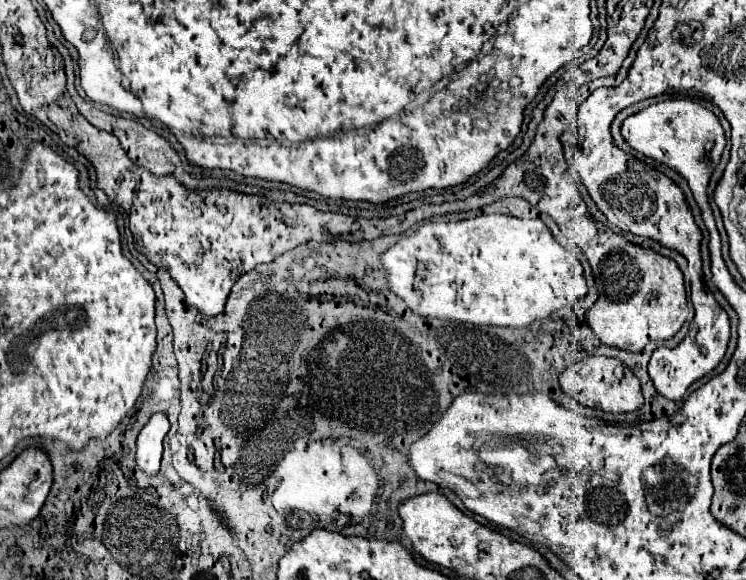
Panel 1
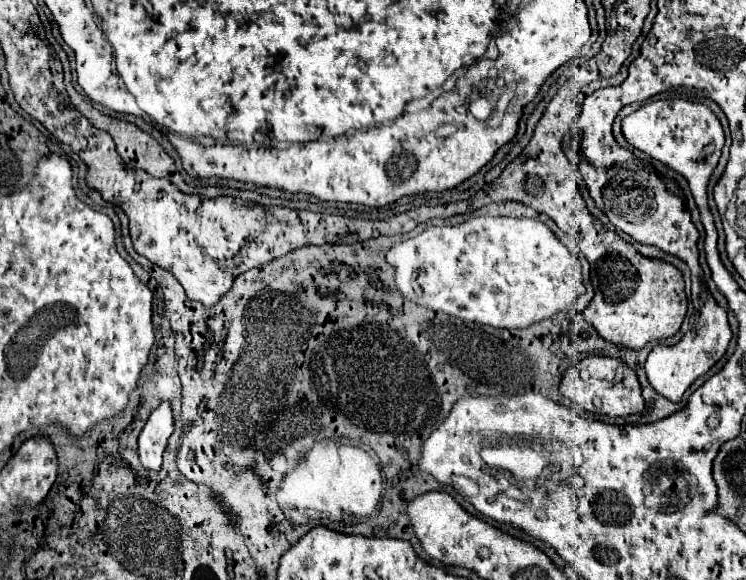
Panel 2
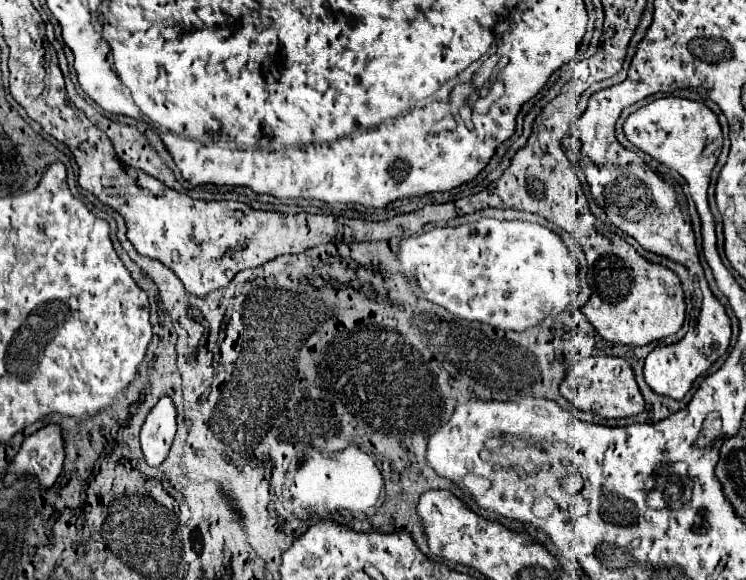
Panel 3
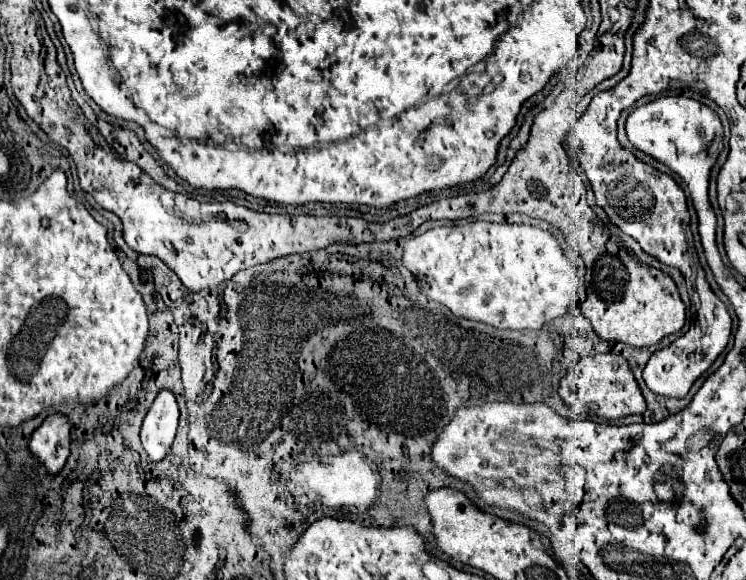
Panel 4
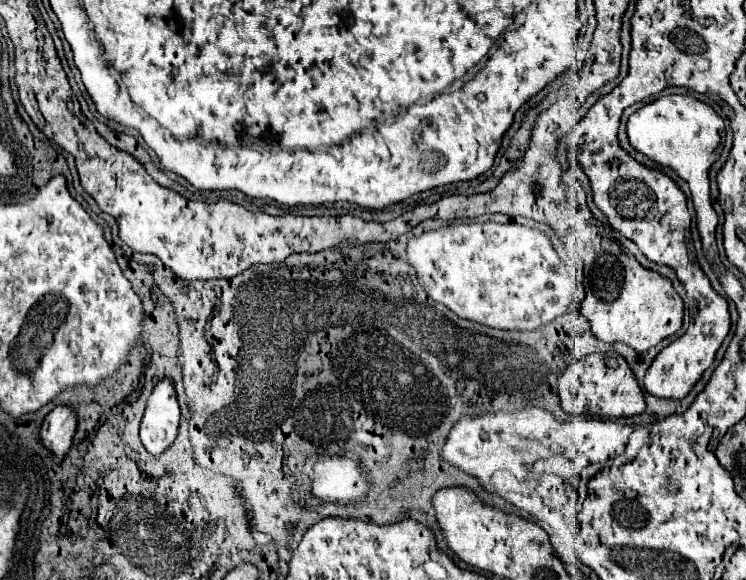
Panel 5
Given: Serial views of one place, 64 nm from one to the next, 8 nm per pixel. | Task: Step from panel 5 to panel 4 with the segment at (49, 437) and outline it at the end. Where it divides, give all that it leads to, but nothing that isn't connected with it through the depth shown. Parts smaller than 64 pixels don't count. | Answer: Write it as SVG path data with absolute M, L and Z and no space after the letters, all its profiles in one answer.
M62 414L48 416L30 436L28 450L46 468L48 476L56 476L70 454L70 422Z

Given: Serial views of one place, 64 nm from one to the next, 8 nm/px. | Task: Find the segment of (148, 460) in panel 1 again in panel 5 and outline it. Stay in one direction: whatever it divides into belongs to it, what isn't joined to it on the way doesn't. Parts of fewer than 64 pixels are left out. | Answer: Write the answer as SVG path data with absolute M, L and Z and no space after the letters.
M170 380L156 384L140 424L140 440L152 456L164 454L164 450L174 442L178 432L180 408L176 402L176 392Z

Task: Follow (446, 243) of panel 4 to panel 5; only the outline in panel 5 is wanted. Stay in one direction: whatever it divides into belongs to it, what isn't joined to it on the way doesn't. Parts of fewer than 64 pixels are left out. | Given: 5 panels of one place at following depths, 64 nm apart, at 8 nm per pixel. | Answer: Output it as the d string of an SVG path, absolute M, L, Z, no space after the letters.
M455 222L446 226L446 228L438 228L438 230L430 230L430 232L424 232L422 236L418 238L410 238L408 240L408 264L416 270L416 276L418 276L418 282L422 284L422 288L426 290L426 294L448 306L456 316L460 318L468 318L468 320L474 320L478 324L484 324L484 326L490 326L490 328L502 328L502 330L536 330L548 322L552 322L556 316L564 314L572 302L572 296L574 296L574 290L576 290L576 278L570 274L570 270L566 268L566 264L562 264L560 256L556 254L556 248L552 246L552 240L534 230L534 228L526 228L526 226L518 226L518 224L496 224L496 222Z

